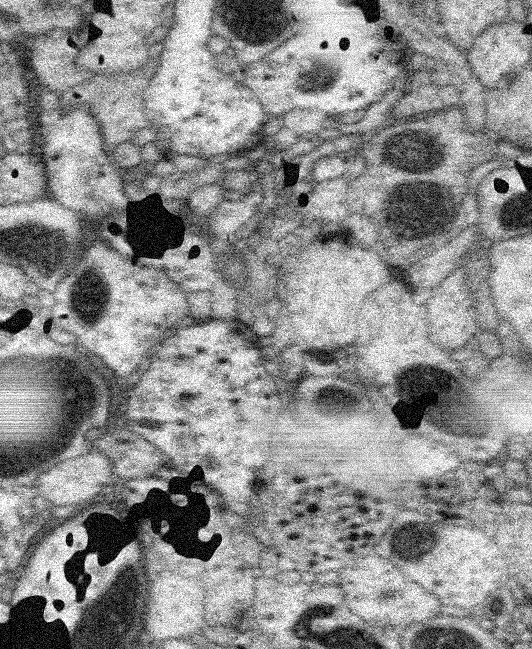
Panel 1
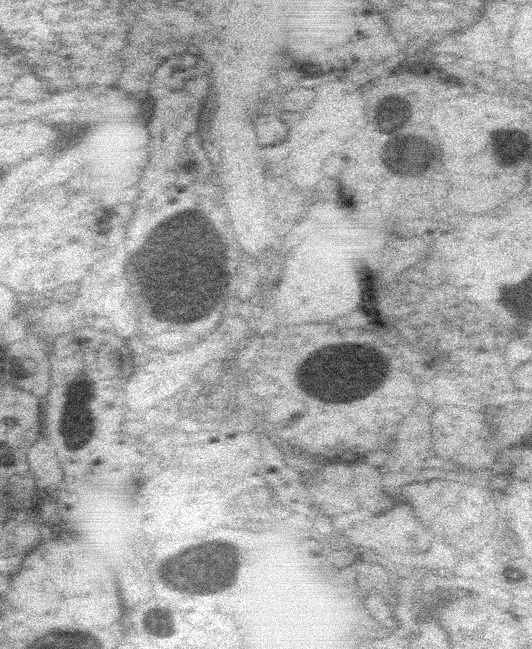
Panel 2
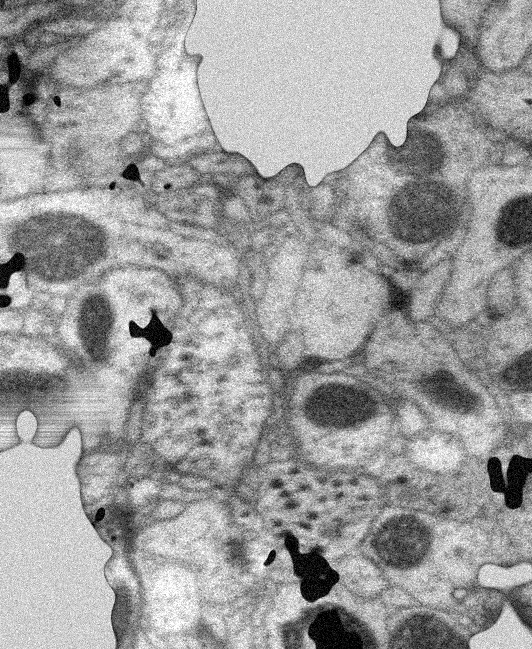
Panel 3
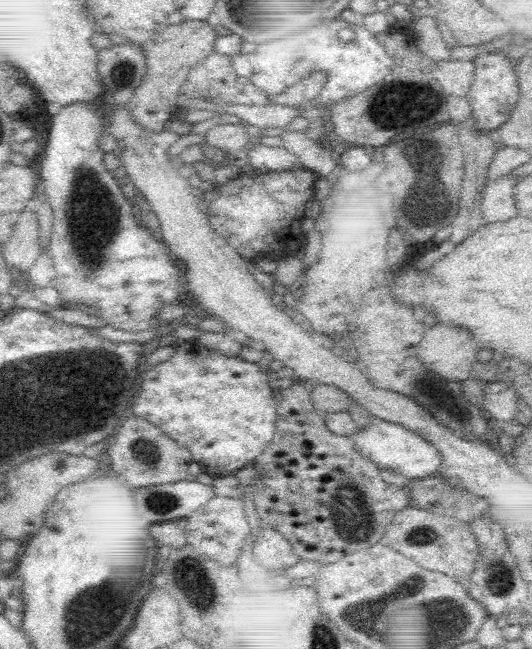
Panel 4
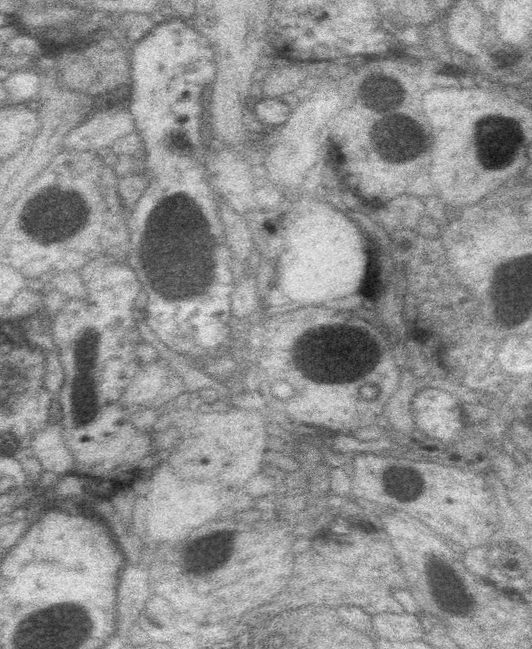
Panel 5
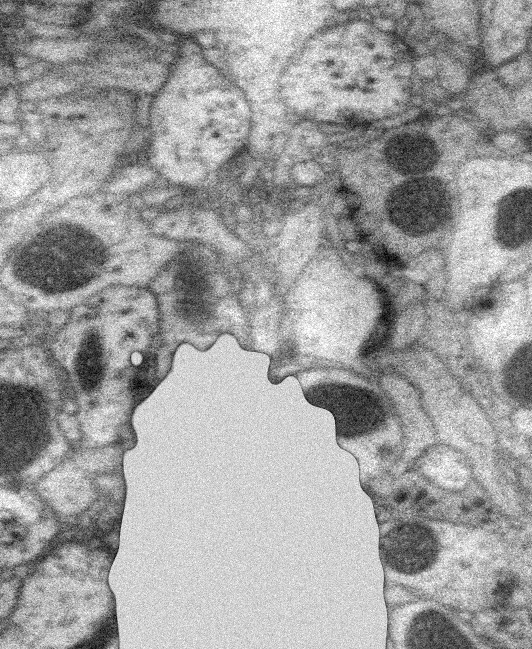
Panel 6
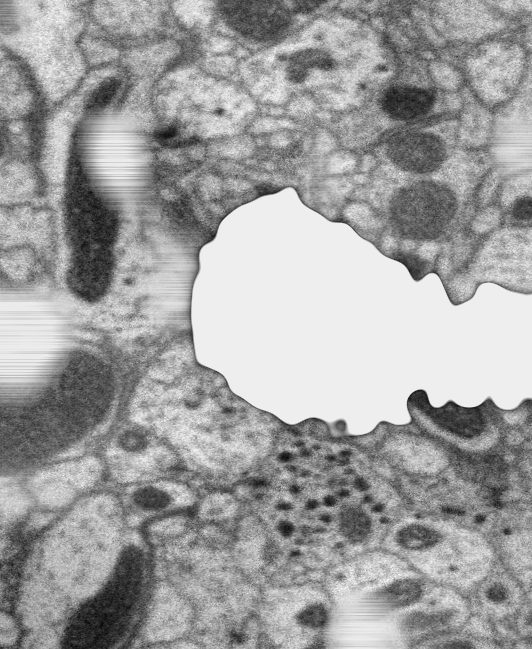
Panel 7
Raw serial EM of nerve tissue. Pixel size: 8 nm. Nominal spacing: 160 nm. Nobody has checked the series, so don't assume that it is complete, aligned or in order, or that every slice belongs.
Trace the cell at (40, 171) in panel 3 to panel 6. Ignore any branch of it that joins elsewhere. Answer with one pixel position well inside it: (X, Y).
(17, 176)

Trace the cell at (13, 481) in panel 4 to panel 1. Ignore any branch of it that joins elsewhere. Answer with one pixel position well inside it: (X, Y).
(74, 482)

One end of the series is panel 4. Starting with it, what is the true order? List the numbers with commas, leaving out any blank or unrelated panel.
4, 7, 1, 3, 6, 5, 2

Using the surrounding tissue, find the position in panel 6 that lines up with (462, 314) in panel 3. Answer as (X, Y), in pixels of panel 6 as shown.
(457, 317)

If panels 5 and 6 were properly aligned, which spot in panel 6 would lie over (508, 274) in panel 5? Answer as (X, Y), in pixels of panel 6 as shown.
(522, 347)

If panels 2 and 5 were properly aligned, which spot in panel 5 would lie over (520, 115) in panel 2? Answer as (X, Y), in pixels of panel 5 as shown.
(503, 101)

